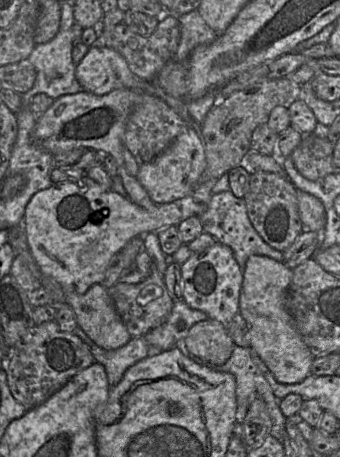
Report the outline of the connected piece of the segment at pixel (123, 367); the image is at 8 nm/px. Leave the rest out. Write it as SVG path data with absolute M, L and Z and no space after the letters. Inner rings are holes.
M79 326L72 333L90 347L95 362L104 366L111 387L122 380L123 375L132 365L150 356L150 348L144 337L132 337L126 345L116 350L104 350Z

